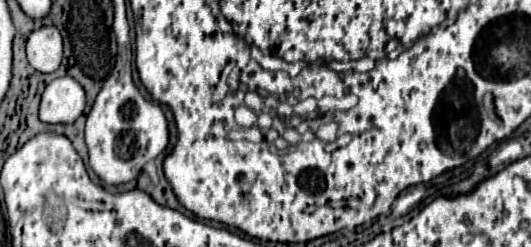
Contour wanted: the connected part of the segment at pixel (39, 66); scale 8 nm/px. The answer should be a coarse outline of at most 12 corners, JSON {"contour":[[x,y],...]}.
{"contour":[[41,27],[27,41],[29,63],[39,73],[61,65],[57,27]]}

